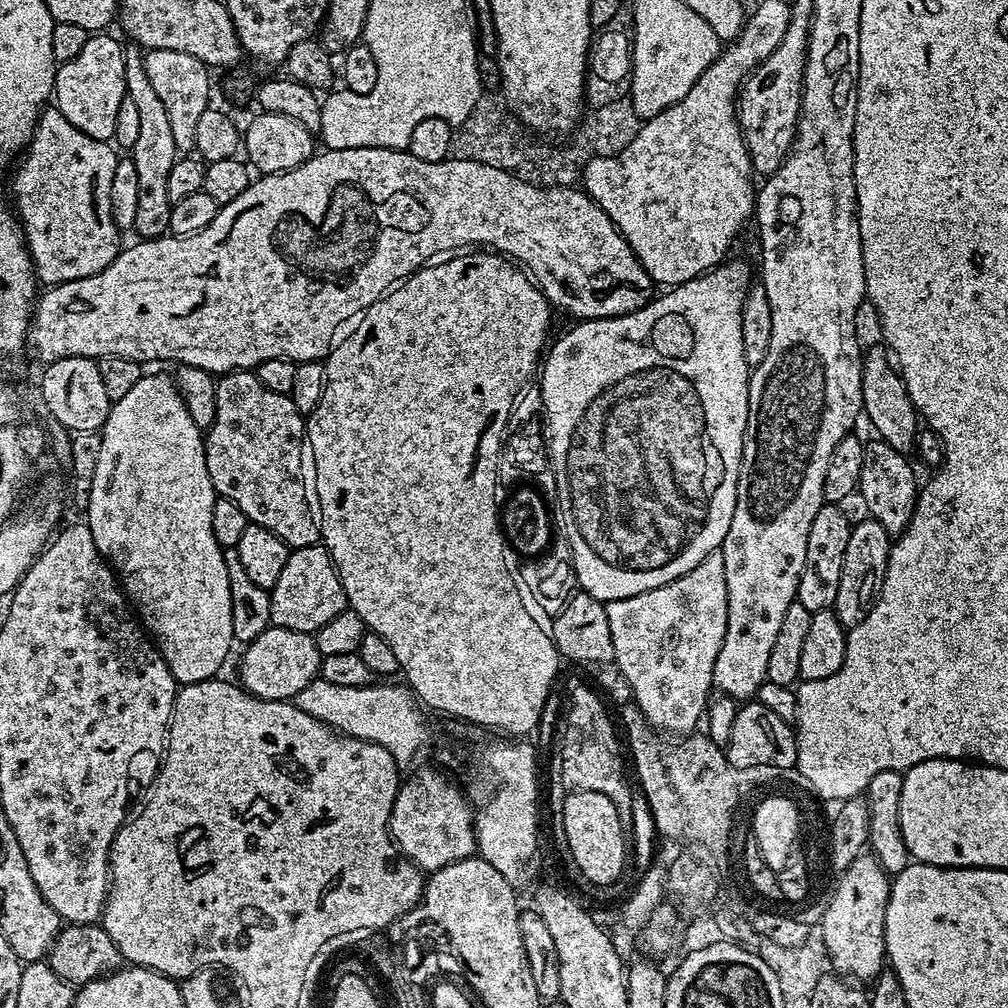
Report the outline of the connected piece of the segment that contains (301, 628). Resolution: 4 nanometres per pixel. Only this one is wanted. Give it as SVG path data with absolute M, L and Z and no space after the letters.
M323 543L291 549L282 575L278 577L278 582L274 582L270 595L272 624L277 628L309 634L316 633L322 626L326 626L326 622L330 622L330 618L338 618L338 614L348 608L348 599L332 555Z

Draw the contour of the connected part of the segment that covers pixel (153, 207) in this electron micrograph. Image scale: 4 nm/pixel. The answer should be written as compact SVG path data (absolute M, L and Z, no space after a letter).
M128 46L124 49L126 62L126 98L134 102L138 110L138 139L130 150L130 158L138 170L138 211L134 214L134 232L137 237L154 240L165 235L170 226L170 210L172 199L168 197L166 182L170 178L170 170L178 159L178 149L174 146L174 134L170 130L170 117L166 114L166 106L162 106L154 86L150 86L150 78L146 78L144 57L141 49Z

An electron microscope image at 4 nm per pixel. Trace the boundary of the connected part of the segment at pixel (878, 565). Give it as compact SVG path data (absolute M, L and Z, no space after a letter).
M857 519L853 523L850 542L846 542L846 558L842 562L842 579L838 581L838 598L834 605L838 622L843 624L845 629L862 622L862 618L870 614L876 595L882 590L890 550L894 543L893 537L886 534L886 530L877 520L863 519Z

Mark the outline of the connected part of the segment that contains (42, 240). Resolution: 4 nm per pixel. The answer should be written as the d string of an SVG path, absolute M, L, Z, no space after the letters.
M55 106L45 107L40 113L27 149L15 165L11 195L41 285L90 278L106 270L122 251L122 232L110 210L110 181L117 159L117 149L109 141L82 134Z

